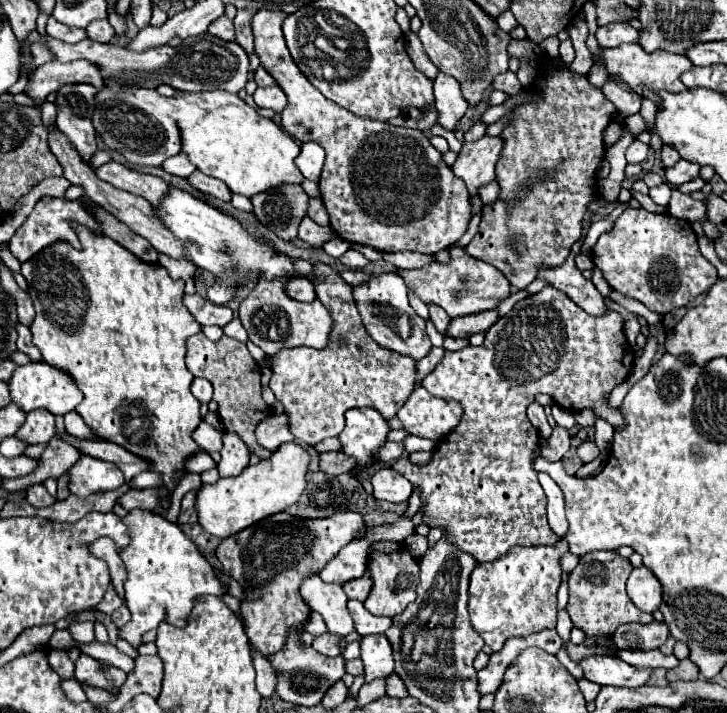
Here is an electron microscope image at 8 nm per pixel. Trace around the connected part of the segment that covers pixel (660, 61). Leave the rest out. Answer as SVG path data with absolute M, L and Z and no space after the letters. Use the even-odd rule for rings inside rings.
M621 44L617 48L601 48L601 54L593 54L593 64L605 66L609 78L619 78L623 80L633 92L637 92L643 98L657 100L655 92L657 90L667 90L667 92L683 92L685 86L679 80L679 76L689 70L693 64L679 54L671 52L651 52L647 54L639 44Z

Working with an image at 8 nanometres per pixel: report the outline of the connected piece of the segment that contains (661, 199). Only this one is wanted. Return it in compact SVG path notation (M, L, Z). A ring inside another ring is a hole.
M661 184L661 186L650 188L649 196L655 204L667 206L669 204L669 198L671 198L671 186L669 184Z

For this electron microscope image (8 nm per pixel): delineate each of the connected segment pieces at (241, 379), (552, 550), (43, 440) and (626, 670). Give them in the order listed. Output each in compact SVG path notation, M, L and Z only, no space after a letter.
M193 334L187 340L187 368L191 374L199 378L207 378L213 384L213 400L219 404L219 418L225 428L225 432L233 432L241 436L241 440L247 444L249 452L257 454L261 460L267 460L271 456L271 450L265 450L259 446L255 438L255 428L259 422L269 418L273 412L261 398L261 382L259 382L259 364L249 354L247 346L235 338L223 336L217 342L211 342L205 338L205 334Z
M559 538L551 546L513 546L503 558L475 566L469 580L467 610L473 628L493 652L499 652L505 640L513 636L527 636L545 628L555 628L557 588L561 582L559 558L565 552L569 552L567 540Z
M35 410L27 412L23 426L15 432L15 438L23 440L25 444L47 444L55 436L55 420L51 412Z
M591 656L579 662L585 678L599 686L637 688L649 680L651 670L637 670L617 656Z

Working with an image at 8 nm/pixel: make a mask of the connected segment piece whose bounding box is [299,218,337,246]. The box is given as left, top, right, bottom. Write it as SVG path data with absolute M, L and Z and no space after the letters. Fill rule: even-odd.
M303 218L303 230L299 232L299 240L311 244L311 246L317 246L317 244L323 244L327 240L333 240L337 234L327 226L319 226L315 224L311 218Z

